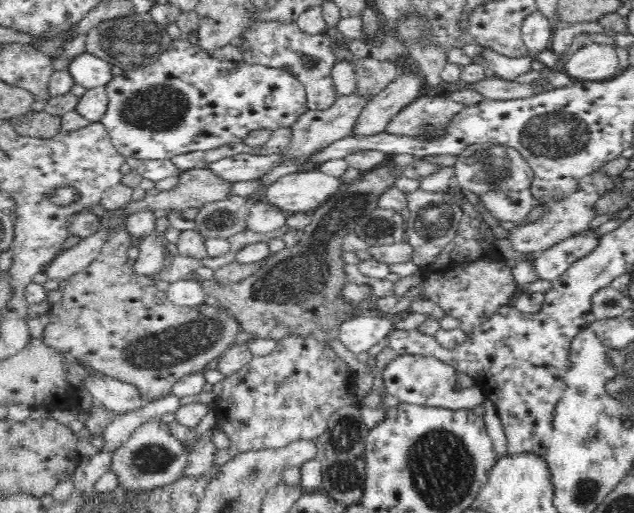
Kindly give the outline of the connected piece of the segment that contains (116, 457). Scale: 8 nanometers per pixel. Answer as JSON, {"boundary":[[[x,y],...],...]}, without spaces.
{"boundary":[[[153,419],[141,425],[113,453],[113,472],[118,476],[118,485],[126,490],[149,490],[149,488],[164,487],[185,477],[184,472],[189,466],[191,449],[187,449],[177,439],[169,425],[161,419]]]}

